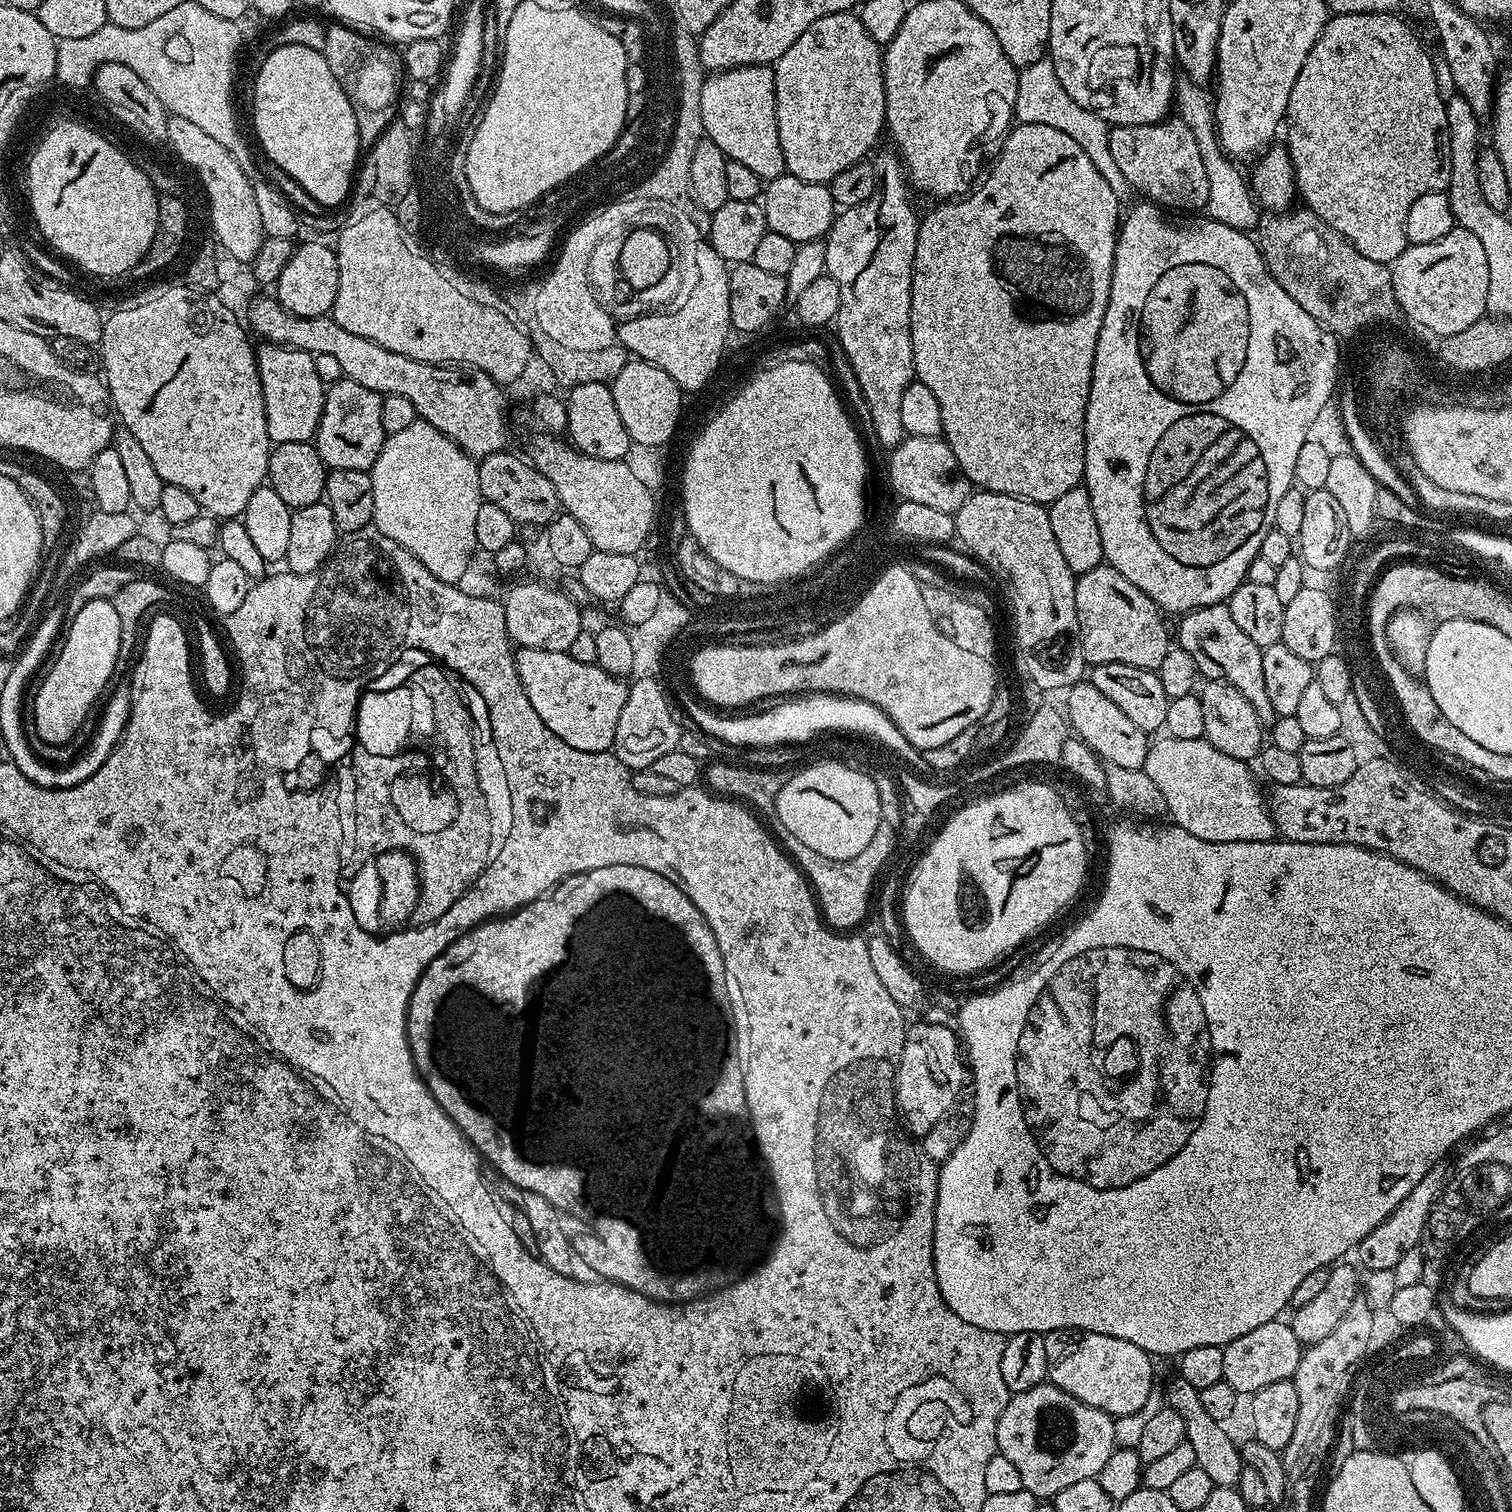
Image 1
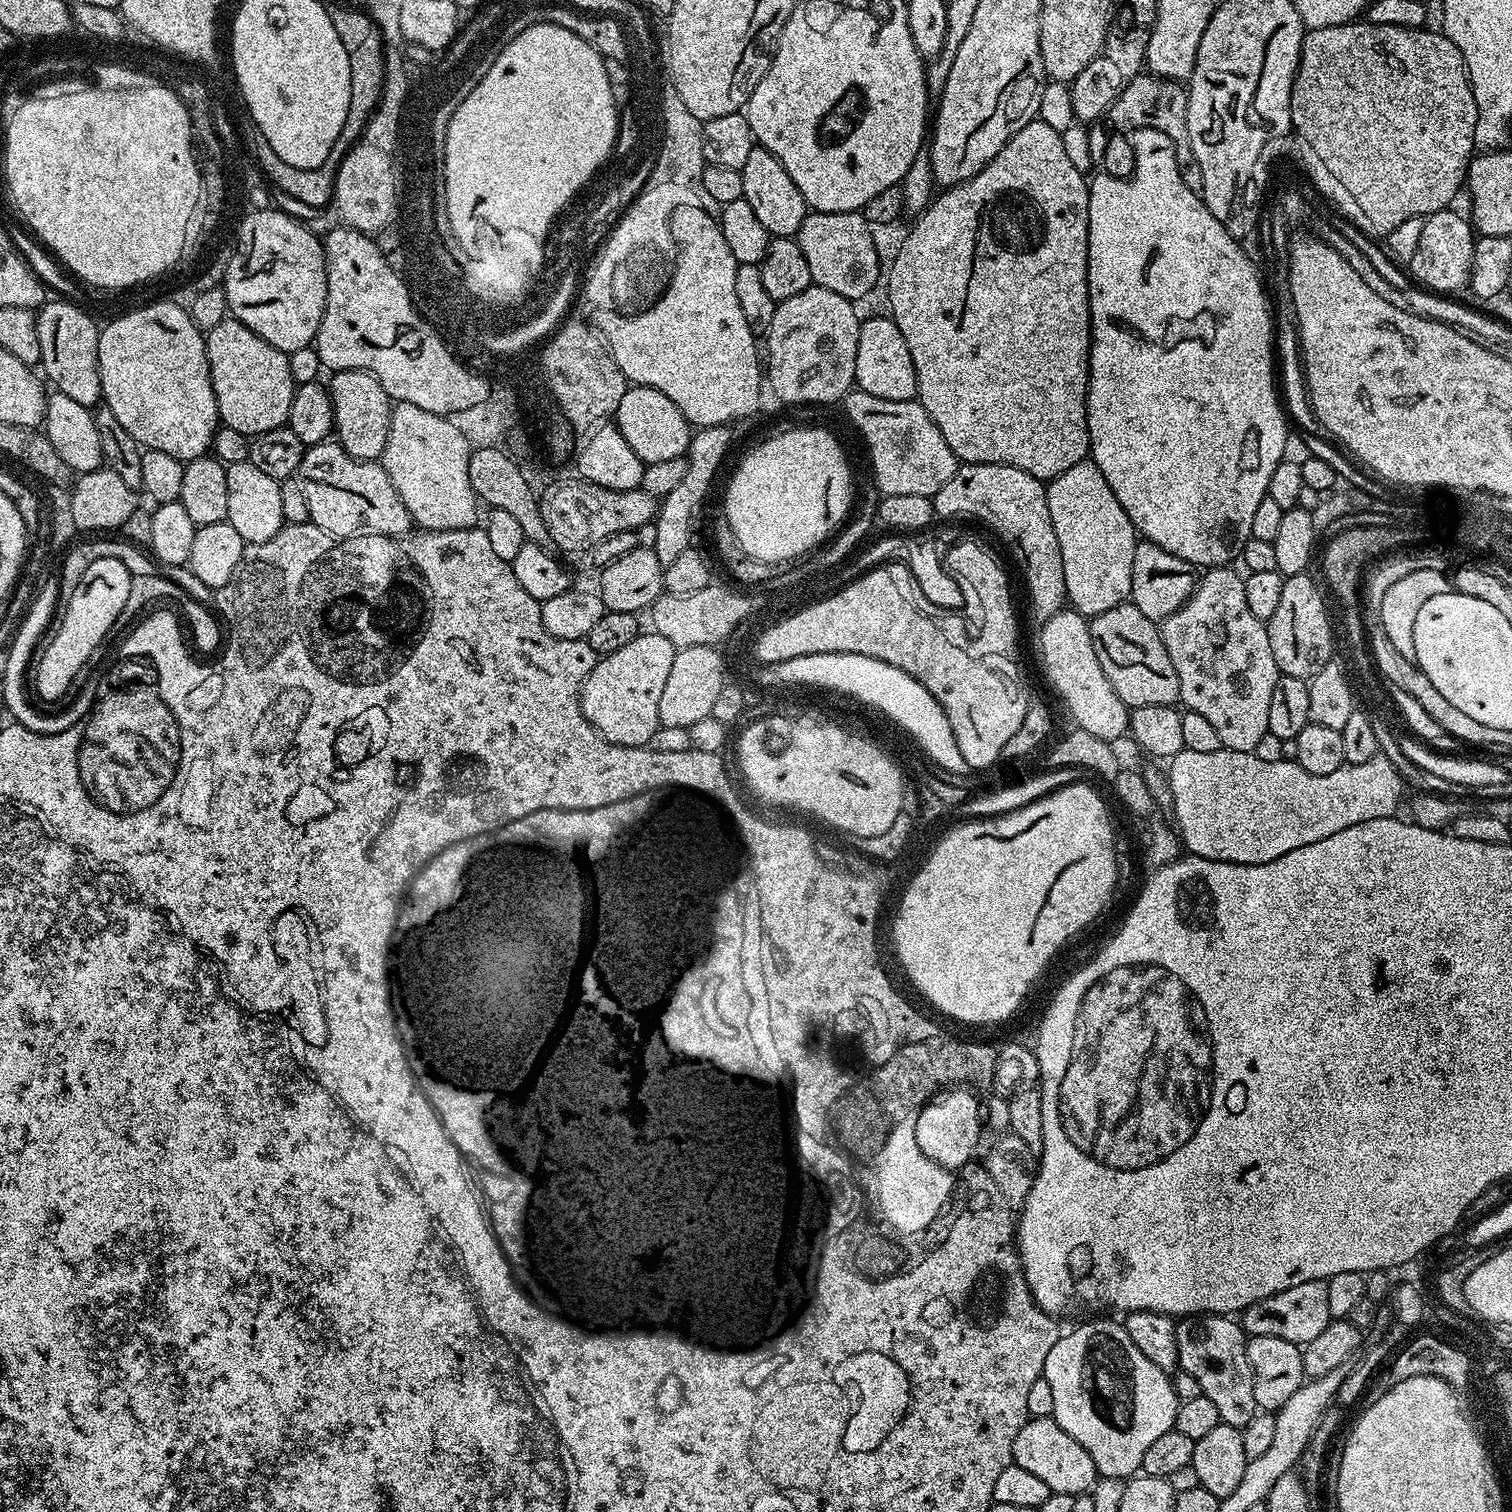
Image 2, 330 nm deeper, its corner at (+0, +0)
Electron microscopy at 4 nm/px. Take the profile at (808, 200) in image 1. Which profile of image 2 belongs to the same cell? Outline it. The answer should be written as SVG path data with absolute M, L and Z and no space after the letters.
M809 211L794 239L810 266L813 285L834 290L834 294L842 294L842 298L847 300L860 302L882 280L880 252L876 249L872 232L873 225L860 212Z

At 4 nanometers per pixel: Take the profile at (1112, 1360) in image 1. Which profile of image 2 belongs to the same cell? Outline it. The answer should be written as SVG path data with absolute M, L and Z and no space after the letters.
M1092 1318L1077 1323L1080 1325L1073 1332L1065 1331L1060 1340L1054 1342L1050 1354L1046 1354L1042 1379L1050 1382L1050 1390L1054 1393L1052 1419L1074 1438L1074 1442L1081 1444L1090 1458L1094 1458L1100 1476L1127 1481L1140 1472L1146 1449L1162 1438L1162 1434L1175 1429L1178 1401L1169 1373L1154 1366L1154 1362L1130 1342L1130 1334L1126 1334L1123 1323L1104 1319L1108 1318Z

